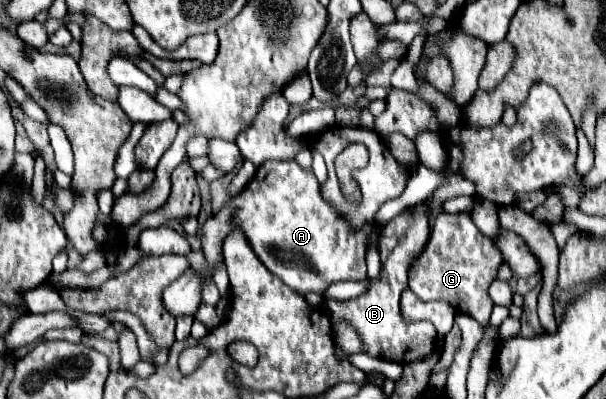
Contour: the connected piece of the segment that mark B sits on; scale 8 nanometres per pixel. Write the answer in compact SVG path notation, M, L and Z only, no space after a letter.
M418 204L412 214L402 212L396 218L392 218L388 224L380 228L378 236L378 248L382 256L382 268L378 278L368 278L368 290L352 300L324 300L322 308L332 324L338 320L348 322L356 328L364 352L368 356L380 358L380 360L392 360L392 362L414 362L414 358L422 358L422 354L430 354L434 350L434 328L428 328L430 322L406 322L400 316L398 300L402 290L408 284L408 272L414 260L418 260L418 252L424 250L424 242L430 238L430 226L428 218L422 212L422 206Z

